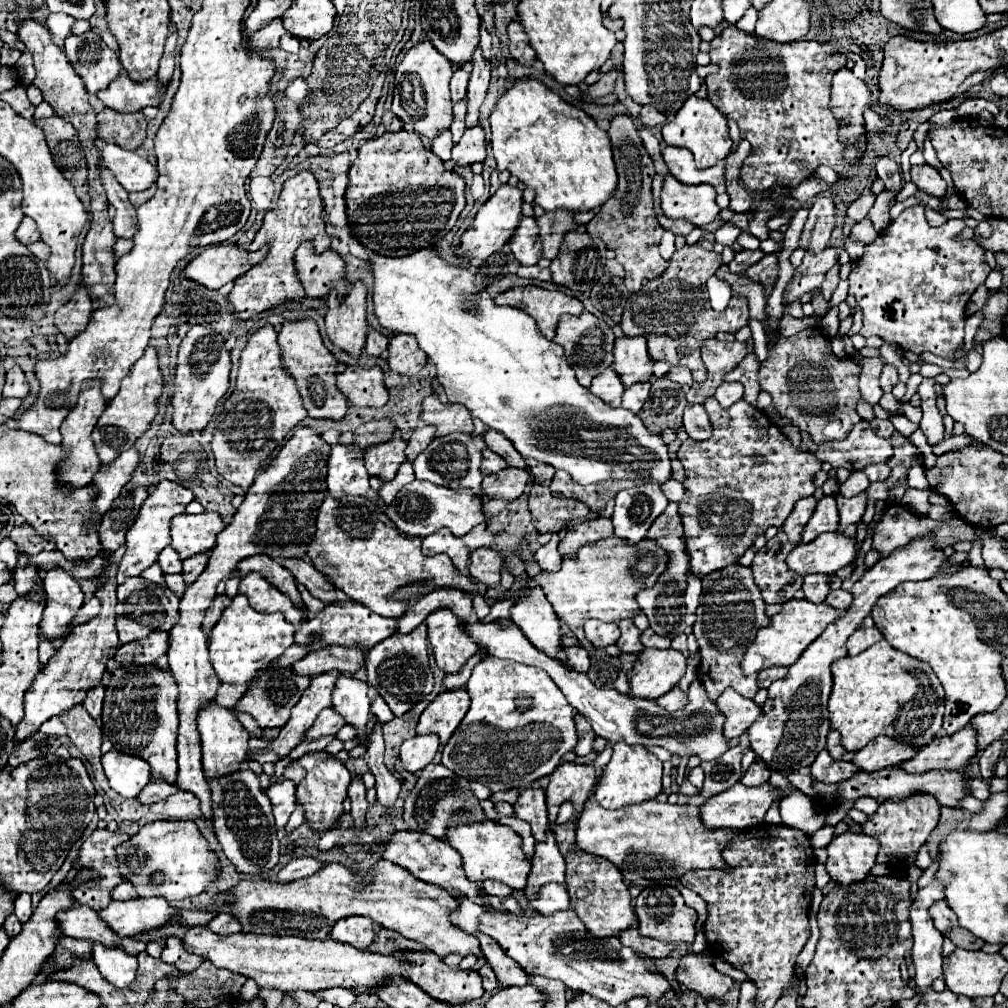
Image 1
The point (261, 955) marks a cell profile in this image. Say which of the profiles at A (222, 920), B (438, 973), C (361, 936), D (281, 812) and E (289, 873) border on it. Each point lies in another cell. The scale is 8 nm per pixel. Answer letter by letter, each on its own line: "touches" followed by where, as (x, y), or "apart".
A: touches (221, 934)
B: touches (408, 961)
C: touches (348, 943)
D: apart
E: apart

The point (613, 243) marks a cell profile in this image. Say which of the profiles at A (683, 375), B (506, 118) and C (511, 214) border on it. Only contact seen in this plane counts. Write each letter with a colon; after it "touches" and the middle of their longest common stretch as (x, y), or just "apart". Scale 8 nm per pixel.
A: apart
B: touches (616, 172)
C: apart

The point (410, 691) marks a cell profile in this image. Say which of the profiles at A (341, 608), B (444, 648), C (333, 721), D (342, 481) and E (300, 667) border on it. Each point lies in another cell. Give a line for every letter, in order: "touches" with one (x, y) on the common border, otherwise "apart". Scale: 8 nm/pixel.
A: touches (381, 640)
B: touches (427, 635)
C: apart
D: apart
E: touches (365, 659)

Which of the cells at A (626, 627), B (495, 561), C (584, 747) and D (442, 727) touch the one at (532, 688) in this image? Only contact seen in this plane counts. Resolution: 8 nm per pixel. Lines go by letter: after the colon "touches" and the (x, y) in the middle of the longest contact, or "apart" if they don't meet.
A: apart
B: apart
C: touches (575, 730)
D: touches (463, 717)

